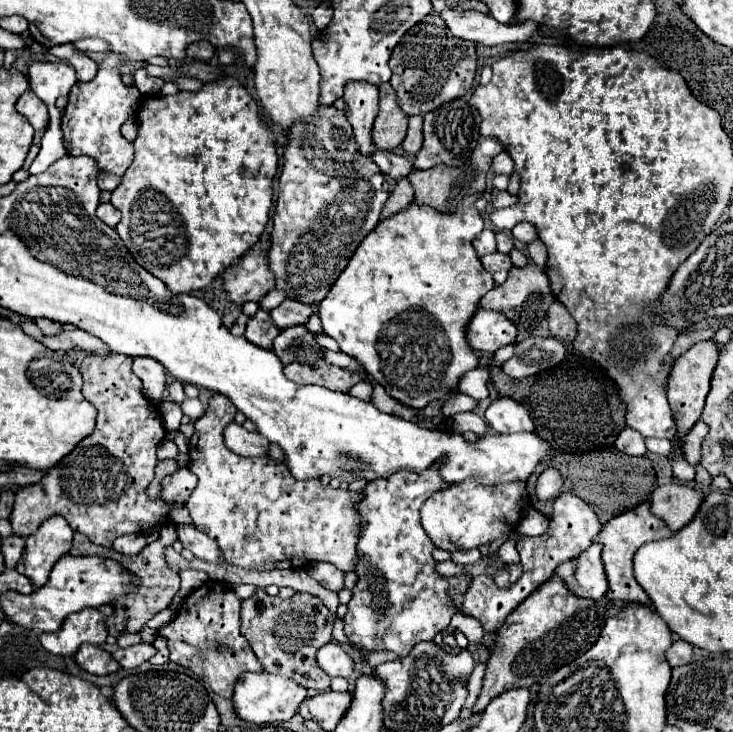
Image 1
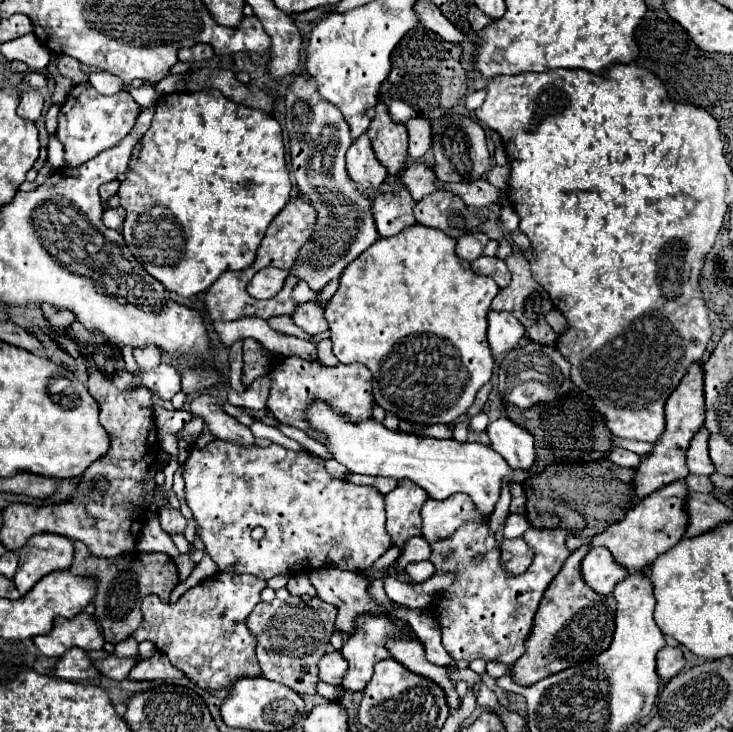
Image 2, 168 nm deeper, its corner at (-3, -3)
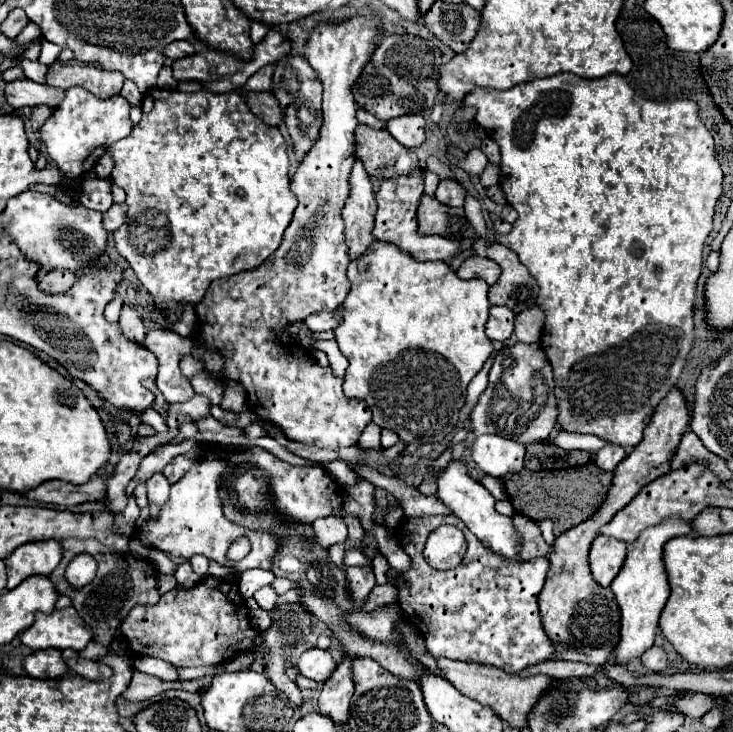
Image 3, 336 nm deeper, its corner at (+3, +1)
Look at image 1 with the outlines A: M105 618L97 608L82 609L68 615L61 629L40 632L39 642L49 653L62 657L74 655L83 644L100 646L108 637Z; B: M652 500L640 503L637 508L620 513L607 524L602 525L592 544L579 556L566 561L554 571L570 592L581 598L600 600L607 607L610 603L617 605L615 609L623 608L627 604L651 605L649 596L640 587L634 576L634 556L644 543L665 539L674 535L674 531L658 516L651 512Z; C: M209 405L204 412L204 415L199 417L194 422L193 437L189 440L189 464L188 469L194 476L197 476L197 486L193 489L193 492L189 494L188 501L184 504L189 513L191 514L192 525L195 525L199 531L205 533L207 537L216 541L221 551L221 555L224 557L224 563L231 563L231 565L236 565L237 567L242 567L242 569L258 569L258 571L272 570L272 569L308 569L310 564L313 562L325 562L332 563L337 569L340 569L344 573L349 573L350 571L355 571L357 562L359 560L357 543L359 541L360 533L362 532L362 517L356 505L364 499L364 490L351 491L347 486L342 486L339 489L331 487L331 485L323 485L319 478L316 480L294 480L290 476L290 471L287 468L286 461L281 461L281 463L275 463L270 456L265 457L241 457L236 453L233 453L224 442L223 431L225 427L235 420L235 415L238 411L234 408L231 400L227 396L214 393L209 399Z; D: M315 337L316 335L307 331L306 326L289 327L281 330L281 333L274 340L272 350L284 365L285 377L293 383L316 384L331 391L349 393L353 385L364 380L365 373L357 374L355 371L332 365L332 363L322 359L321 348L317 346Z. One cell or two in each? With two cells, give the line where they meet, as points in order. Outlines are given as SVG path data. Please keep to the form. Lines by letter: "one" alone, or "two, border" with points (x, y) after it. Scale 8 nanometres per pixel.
A: one
B: two, border (593, 541), (597, 541), (602, 545), (601, 560), (608, 583), (608, 588), (601, 600)
C: one
D: two, border (321, 358), (311, 362), (291, 361), (284, 366)

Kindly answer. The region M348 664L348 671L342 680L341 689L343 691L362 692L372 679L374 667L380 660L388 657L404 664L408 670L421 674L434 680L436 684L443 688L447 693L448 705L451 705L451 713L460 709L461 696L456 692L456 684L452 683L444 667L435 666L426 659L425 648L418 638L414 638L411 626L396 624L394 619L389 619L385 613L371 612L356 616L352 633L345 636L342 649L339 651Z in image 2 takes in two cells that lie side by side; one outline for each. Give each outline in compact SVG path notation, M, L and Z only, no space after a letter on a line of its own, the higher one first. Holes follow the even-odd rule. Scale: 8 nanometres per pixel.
M371 612L356 616L352 633L345 636L342 649L339 651L348 664L348 671L342 680L341 689L343 691L362 692L372 679L374 667L380 660L391 657L391 652L387 648L387 643L393 639L408 640L413 639L414 633L411 626L396 624L394 619L389 619L385 613Z
M418 638L399 640L393 639L387 643L387 648L391 652L394 660L404 664L408 670L421 674L434 680L436 684L443 688L447 693L448 705L451 705L451 713L460 709L461 696L456 692L456 684L452 683L444 667L435 666L426 659L425 648Z

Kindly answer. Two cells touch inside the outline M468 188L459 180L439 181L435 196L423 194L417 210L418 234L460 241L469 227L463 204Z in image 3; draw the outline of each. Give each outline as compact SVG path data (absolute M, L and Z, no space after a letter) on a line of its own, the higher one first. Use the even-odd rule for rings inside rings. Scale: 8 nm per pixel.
M444 179L439 181L435 198L441 201L441 204L448 207L463 207L465 194L468 192L468 188L463 187L459 180Z
M423 194L417 210L418 234L460 241L469 227L463 207L448 207L435 196Z

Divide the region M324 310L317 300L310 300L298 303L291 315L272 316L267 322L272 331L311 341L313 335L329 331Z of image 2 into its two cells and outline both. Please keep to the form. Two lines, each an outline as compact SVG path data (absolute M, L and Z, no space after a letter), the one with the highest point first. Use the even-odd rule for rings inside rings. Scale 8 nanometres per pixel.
M310 300L303 304L297 304L291 318L297 327L304 330L309 336L321 334L329 331L328 322L324 317L325 307L320 305L317 300Z
M291 315L272 316L272 318L267 319L267 322L272 331L311 341L311 336L293 323Z

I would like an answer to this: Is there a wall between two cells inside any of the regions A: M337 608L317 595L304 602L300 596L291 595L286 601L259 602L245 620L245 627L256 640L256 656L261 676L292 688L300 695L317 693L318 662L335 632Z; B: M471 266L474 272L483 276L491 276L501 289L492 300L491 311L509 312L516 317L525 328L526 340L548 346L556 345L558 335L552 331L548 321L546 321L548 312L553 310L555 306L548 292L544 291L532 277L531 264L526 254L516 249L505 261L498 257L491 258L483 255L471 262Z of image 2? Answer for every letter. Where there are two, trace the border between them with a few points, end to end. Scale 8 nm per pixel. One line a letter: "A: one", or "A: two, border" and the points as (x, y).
A: one
B: two, border (505, 261), (510, 272), (510, 280), (504, 287), (500, 288)

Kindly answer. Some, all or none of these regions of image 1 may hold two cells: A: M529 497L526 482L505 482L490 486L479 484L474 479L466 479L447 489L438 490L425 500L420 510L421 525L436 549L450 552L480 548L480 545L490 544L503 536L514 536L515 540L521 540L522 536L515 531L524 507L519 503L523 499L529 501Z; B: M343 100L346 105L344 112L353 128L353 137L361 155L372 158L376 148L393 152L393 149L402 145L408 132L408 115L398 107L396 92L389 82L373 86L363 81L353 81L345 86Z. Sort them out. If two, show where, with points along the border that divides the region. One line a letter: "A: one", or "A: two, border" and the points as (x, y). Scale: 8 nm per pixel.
A: one
B: two, border (378, 86), (377, 114), (371, 127), (371, 140), (375, 148)

